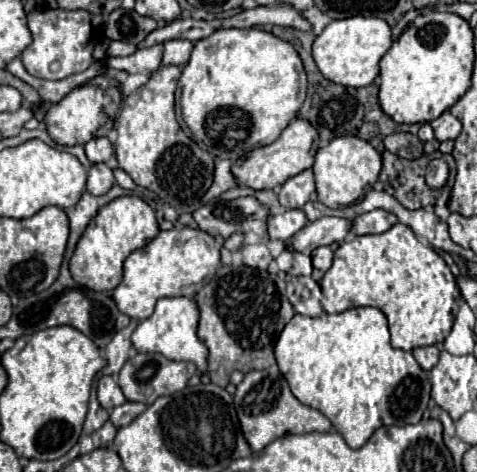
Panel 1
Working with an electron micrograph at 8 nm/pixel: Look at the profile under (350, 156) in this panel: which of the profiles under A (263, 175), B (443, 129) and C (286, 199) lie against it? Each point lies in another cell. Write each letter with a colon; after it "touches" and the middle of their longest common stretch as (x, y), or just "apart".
A: touches (314, 157)
B: apart
C: touches (314, 182)

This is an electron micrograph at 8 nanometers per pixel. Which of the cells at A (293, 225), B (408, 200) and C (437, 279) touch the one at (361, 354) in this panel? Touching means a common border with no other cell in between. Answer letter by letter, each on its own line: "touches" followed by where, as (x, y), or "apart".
A: apart
B: apart
C: touches (383, 315)

